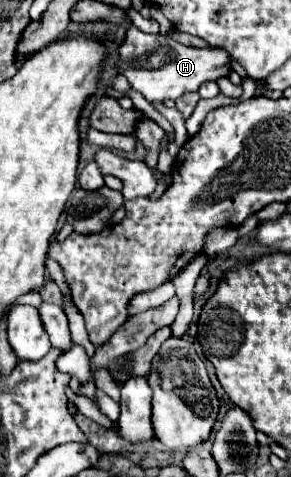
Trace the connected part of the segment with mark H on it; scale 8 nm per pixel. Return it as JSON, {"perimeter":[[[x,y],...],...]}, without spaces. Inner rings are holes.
{"perimeter":[[[135,25],[127,31],[125,43],[119,47],[121,73],[129,79],[131,87],[145,95],[149,103],[179,99],[187,91],[197,91],[205,81],[217,81],[227,77],[231,69],[231,55],[219,47],[185,47],[171,37],[147,35]],[[153,67],[153,69],[151,69]]]}

